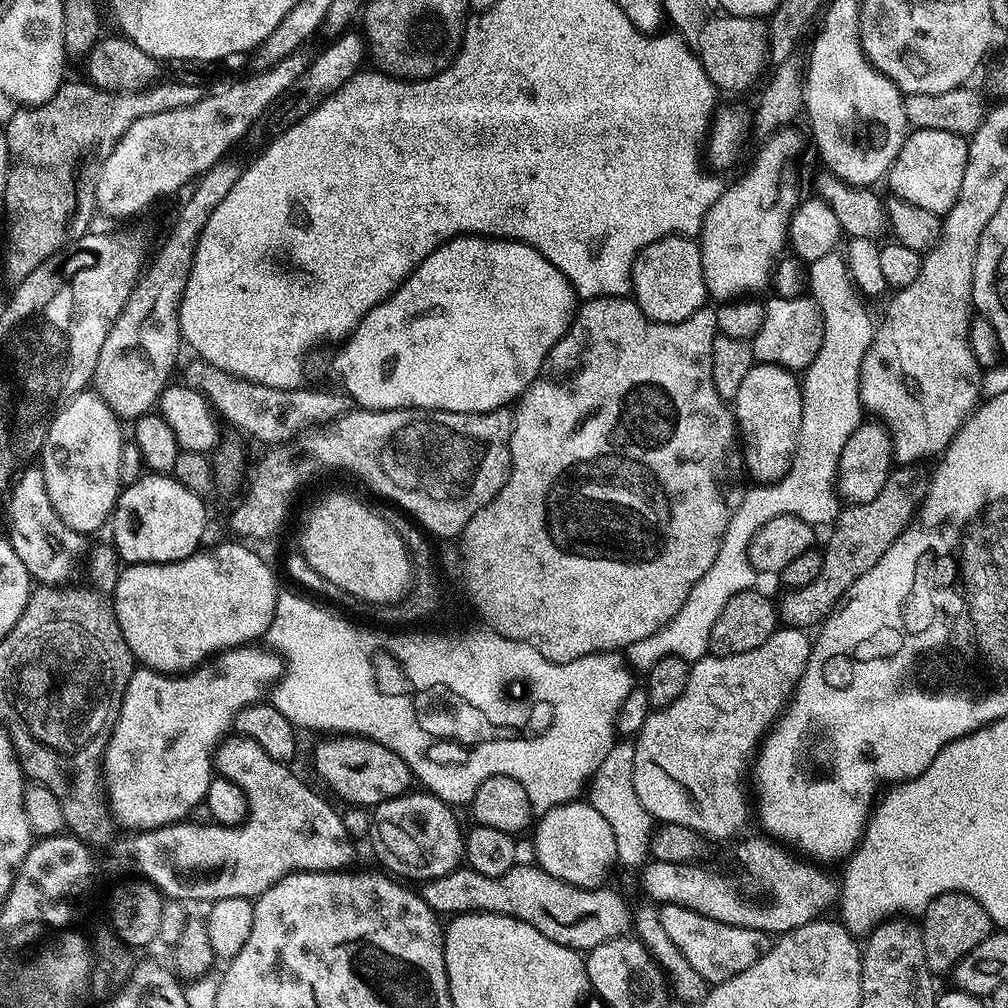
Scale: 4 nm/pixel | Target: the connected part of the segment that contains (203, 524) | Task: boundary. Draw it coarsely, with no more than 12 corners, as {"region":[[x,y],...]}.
{"region":[[145,474],[116,500],[125,565],[169,564],[201,547],[205,497]]}

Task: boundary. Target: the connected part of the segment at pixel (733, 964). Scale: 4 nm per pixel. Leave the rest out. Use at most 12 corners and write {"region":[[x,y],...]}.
{"region":[[659,905],[662,930],[709,985],[750,970],[769,933]]}

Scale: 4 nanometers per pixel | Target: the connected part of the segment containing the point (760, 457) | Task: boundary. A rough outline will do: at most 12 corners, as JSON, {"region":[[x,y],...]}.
{"region":[[753,363],[734,401],[744,466],[756,484],[790,470],[801,381]]}

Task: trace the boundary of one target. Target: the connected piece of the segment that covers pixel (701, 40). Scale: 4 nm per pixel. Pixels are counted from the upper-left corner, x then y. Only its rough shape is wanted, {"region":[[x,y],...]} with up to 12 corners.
{"region":[[719,15],[694,52],[721,93],[744,92],[768,60],[760,18]]}

